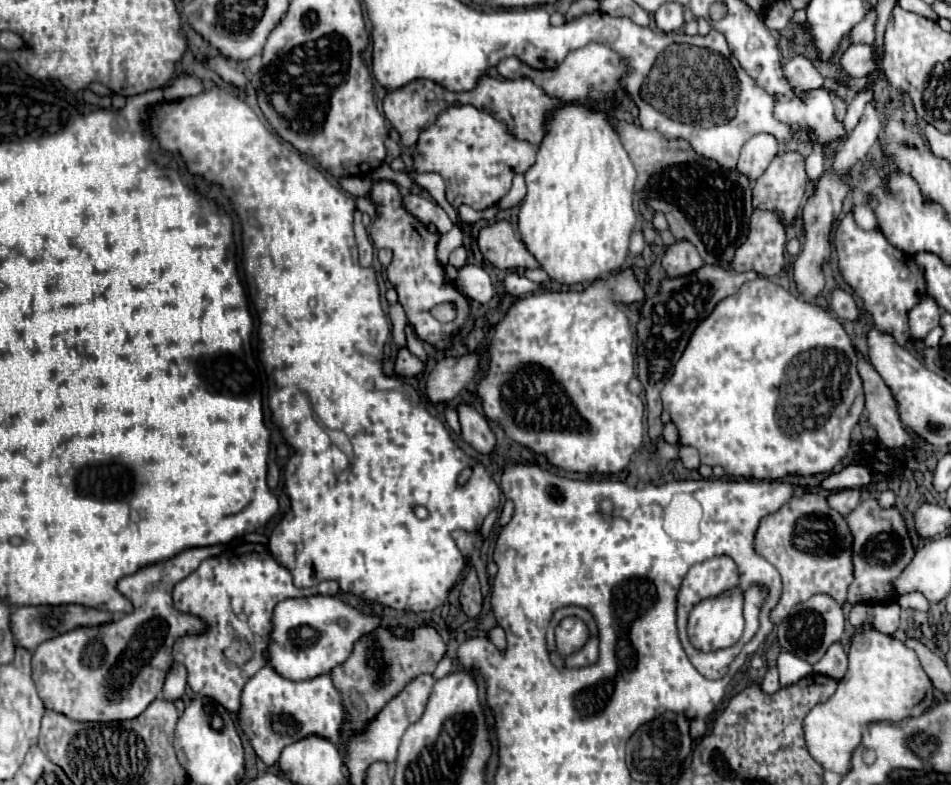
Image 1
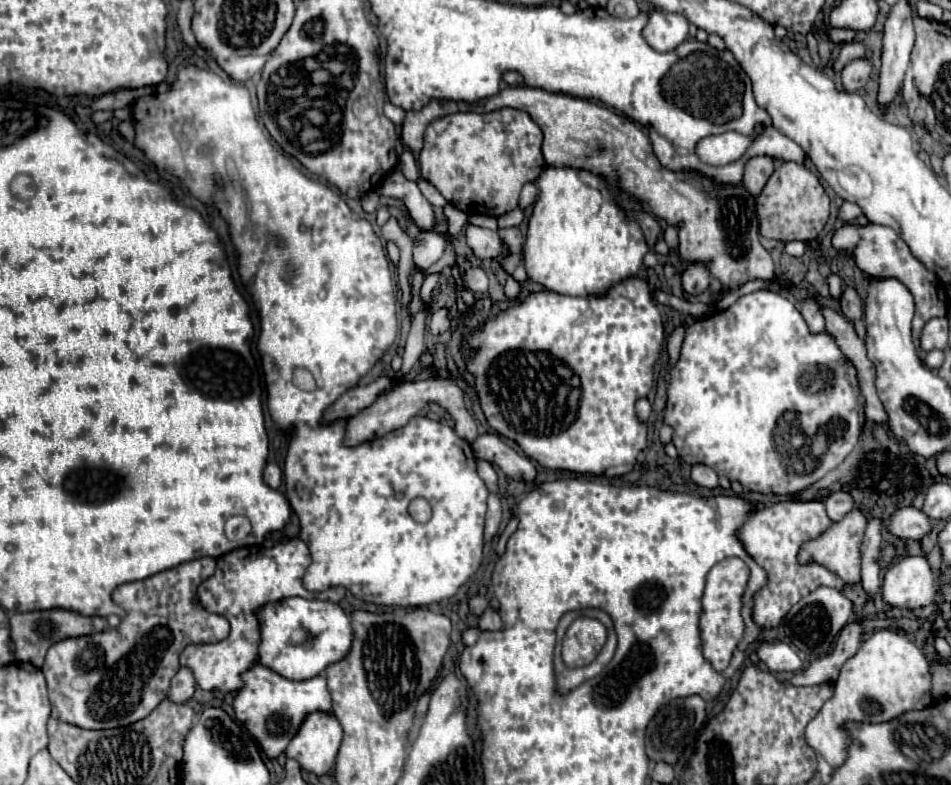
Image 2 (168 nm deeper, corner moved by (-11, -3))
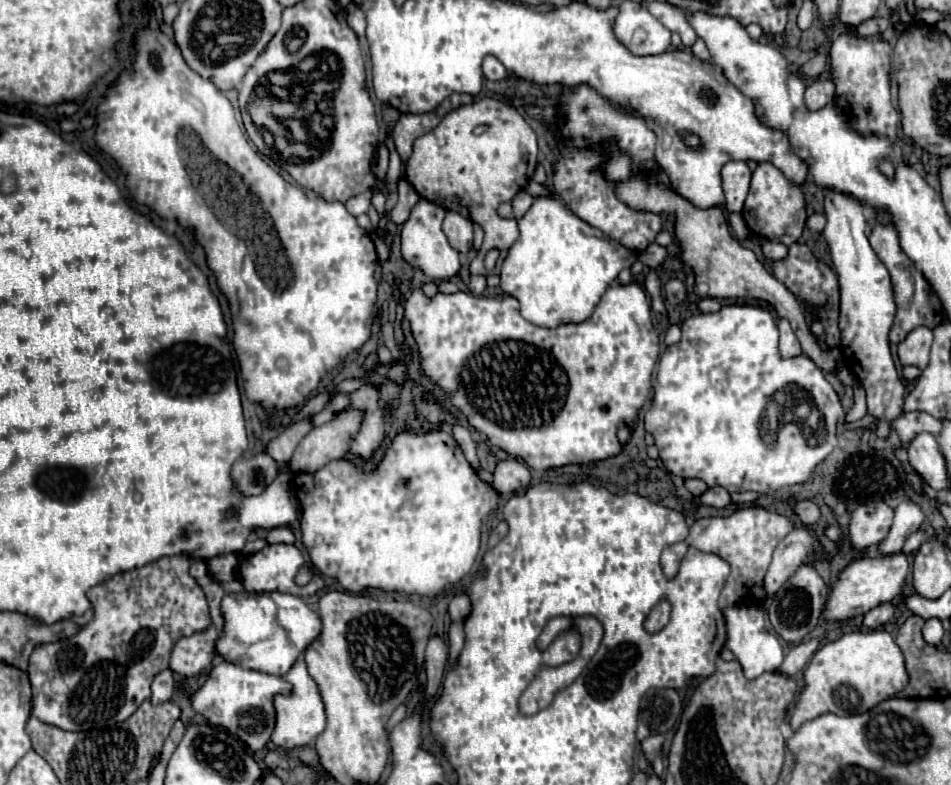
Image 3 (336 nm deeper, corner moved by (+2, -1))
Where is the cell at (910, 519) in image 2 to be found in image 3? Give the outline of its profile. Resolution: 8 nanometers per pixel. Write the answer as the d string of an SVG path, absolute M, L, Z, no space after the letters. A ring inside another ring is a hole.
M884 502L860 504L850 514L848 536L854 550L864 550L886 538L892 526L894 510Z

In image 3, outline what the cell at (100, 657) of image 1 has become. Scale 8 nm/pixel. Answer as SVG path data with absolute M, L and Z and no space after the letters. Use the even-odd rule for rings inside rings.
M180 554L170 558L160 558L152 564L146 564L142 568L134 568L122 574L116 574L102 584L88 590L88 600L92 602L94 616L92 620L80 628L78 634L74 634L66 642L56 644L42 644L34 648L28 664L28 676L32 684L32 714L56 728L82 732L92 728L108 728L112 724L120 724L136 712L136 708L150 698L150 684L154 676L168 668L170 652L180 636L190 636L198 630L204 630L210 622L208 616L208 604L204 598L204 592L196 584L196 580L188 574L190 560ZM66 650L74 652L74 674L64 674L62 668L62 680L66 680L68 690L54 690L54 678L60 676L58 660L60 652Z

